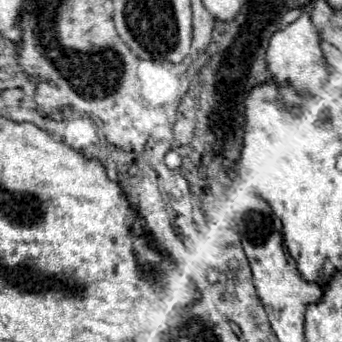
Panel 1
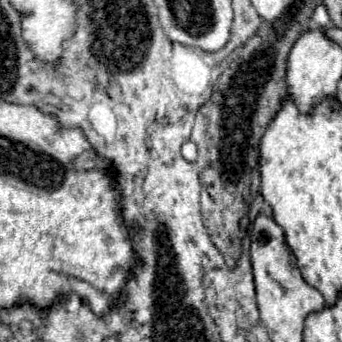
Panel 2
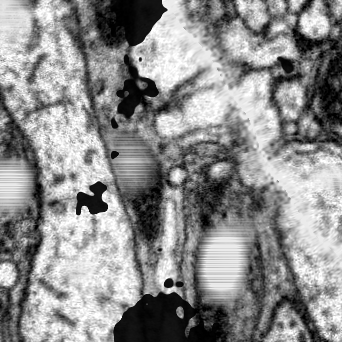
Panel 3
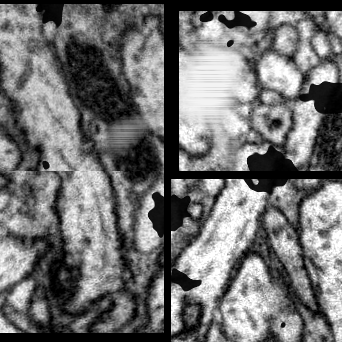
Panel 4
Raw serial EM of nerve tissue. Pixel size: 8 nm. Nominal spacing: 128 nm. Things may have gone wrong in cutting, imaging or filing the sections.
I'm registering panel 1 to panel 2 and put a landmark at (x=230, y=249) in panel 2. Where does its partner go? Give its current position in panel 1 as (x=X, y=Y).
(x=225, y=242)

